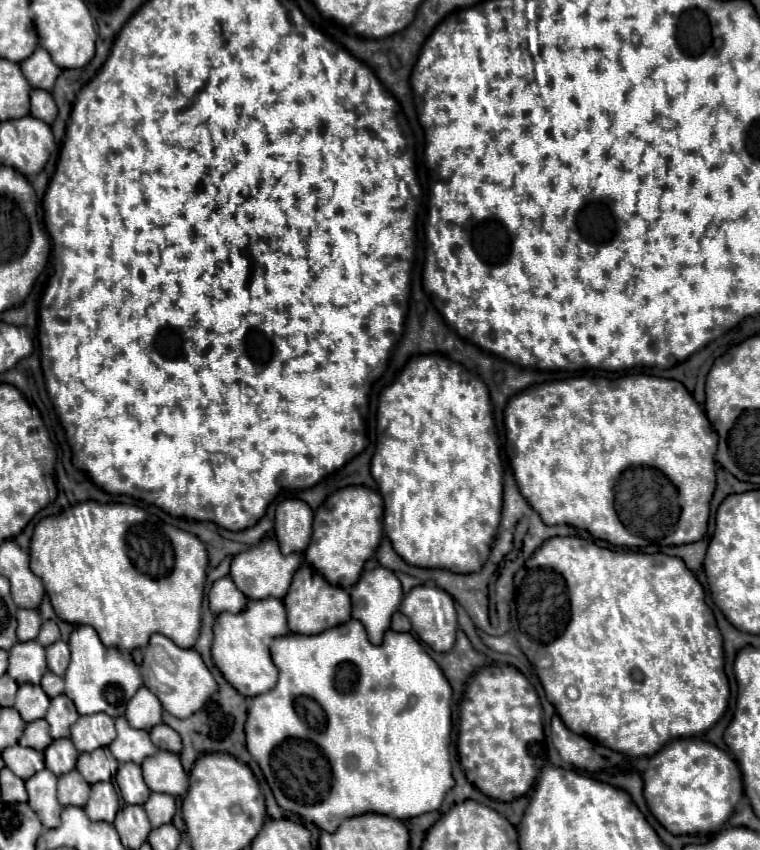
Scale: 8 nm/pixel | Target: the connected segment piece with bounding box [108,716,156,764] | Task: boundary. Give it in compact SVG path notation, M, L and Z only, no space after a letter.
M124 716L116 718L116 740L110 742L112 756L124 764L124 762L136 762L140 764L148 754L156 754L156 746L152 746L150 734L146 730L136 730L128 724Z

